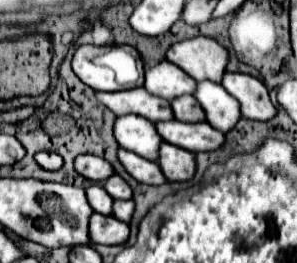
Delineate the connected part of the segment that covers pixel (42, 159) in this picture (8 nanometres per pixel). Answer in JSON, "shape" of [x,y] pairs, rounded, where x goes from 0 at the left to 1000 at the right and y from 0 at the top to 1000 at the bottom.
{"shape":[[[131,574],[131,589],[118,582],[118,612],[145,635],[145,643],[165,643],[165,650],[185,650],[212,627],[212,605],[185,582],[165,582],[165,574]]]}

